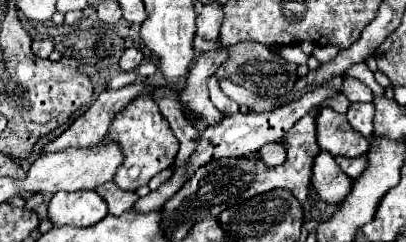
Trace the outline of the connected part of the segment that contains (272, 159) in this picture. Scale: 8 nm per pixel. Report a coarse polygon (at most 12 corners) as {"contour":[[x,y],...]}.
{"contour":[[267,144],[261,160],[269,166],[285,162],[285,148],[281,144]]}

